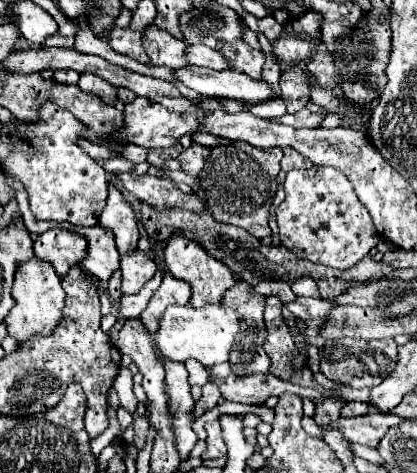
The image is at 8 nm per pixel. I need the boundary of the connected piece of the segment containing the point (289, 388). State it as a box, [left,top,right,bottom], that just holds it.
[206,364,322,404]

